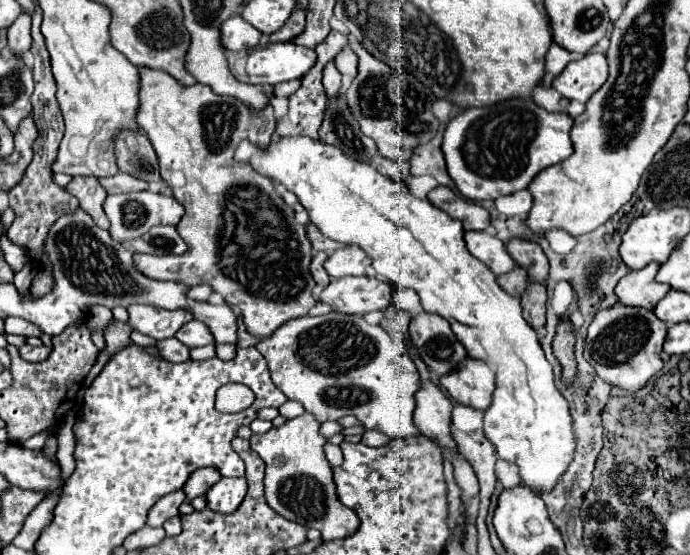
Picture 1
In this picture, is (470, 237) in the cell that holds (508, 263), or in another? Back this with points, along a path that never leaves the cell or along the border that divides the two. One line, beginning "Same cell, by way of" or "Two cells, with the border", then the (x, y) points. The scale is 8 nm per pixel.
Same cell, by way of (492, 245)

